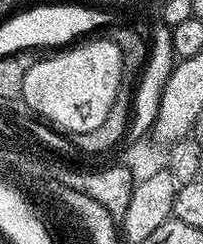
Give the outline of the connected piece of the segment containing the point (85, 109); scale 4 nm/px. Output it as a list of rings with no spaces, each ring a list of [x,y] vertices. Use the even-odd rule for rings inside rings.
[[[108,37],[92,39],[46,54],[49,55],[46,59],[45,56],[38,58],[37,63],[27,69],[27,77],[23,77],[20,83],[22,97],[30,112],[69,135],[98,129],[106,120],[107,113],[111,112],[116,91],[120,88],[123,57],[119,46]]]

